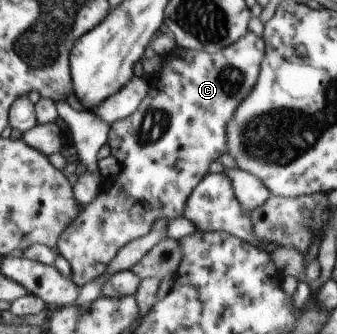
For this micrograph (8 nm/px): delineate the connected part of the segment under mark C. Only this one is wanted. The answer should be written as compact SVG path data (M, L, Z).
M252 32L219 52L195 52L191 62L183 60L176 51L164 56L162 69L148 78L147 94L139 106L129 116L110 124L107 146L119 164L119 172L106 182L95 204L80 205L79 214L59 239L57 250L69 261L72 279L80 287L102 277L117 250L130 240L146 235L154 220L182 216L209 164L226 152L226 124L233 118L238 104L253 90L263 58L265 44L262 37Z

